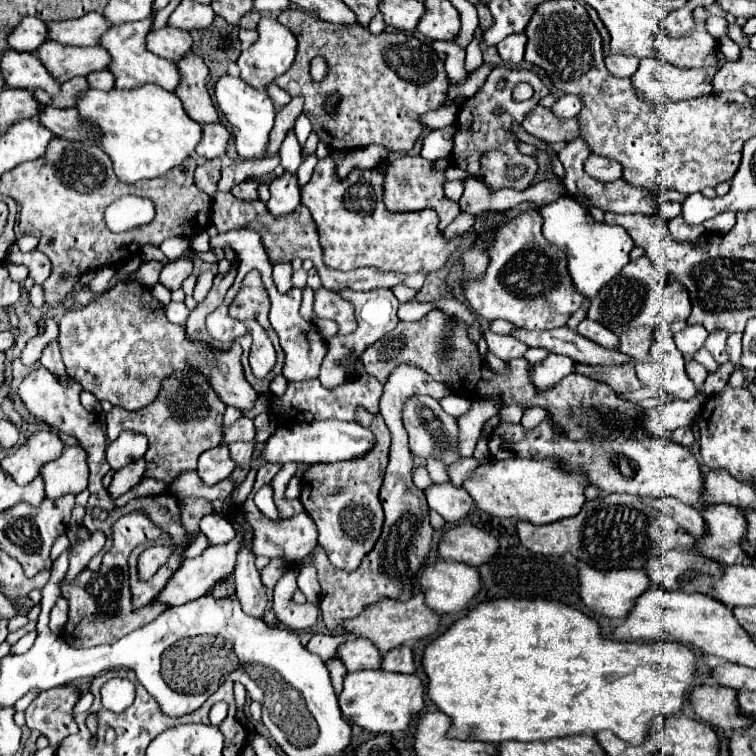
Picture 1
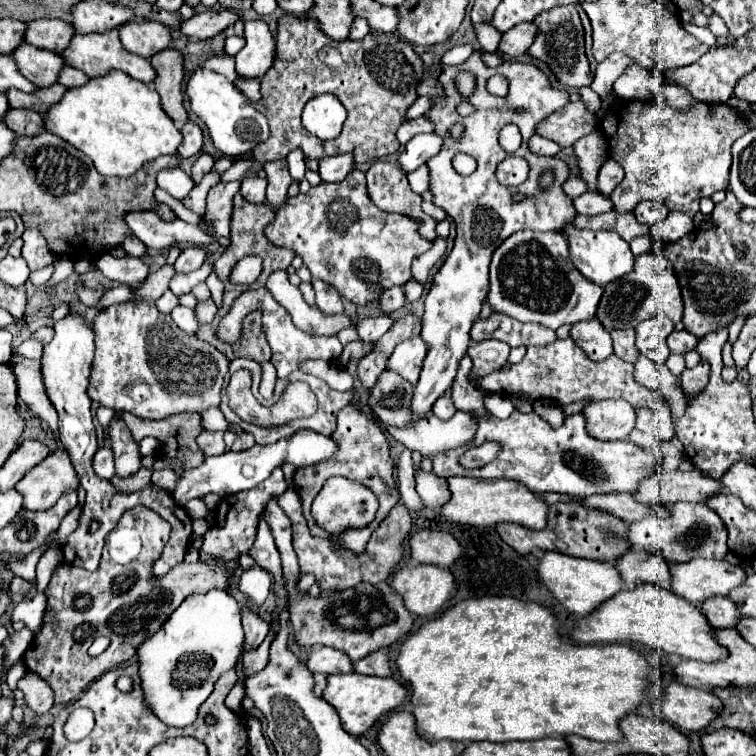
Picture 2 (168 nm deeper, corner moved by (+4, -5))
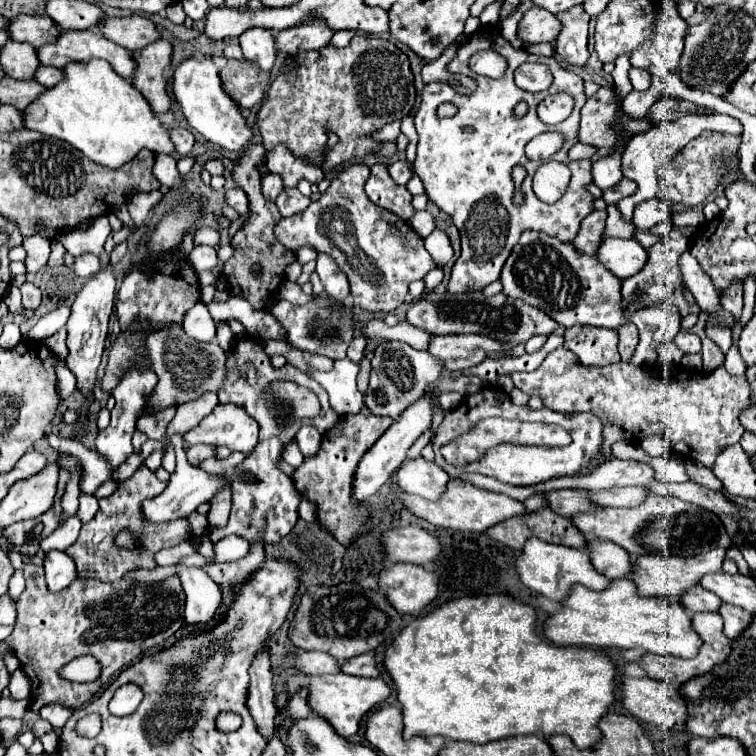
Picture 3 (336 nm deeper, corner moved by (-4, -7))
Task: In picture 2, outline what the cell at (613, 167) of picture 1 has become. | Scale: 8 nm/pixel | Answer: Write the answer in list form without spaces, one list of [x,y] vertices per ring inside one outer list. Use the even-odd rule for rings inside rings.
[[[612,158],[606,160],[604,168],[600,168],[600,176],[598,176],[598,188],[604,196],[610,196],[610,192],[620,184],[620,180],[624,178],[624,170],[618,162],[614,162]]]

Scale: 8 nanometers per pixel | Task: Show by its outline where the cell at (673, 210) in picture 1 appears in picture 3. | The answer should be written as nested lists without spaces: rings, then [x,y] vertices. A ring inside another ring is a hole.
[[[652,198],[652,200],[640,202],[636,206],[636,210],[634,210],[634,224],[638,228],[642,228],[642,230],[650,230],[652,226],[656,226],[660,222],[670,220],[670,214],[672,214],[672,208],[670,208],[668,202]]]

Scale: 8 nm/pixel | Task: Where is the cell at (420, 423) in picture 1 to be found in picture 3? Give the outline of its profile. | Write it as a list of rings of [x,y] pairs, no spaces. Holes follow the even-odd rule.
[[[384,340],[374,348],[372,358],[372,370],[370,370],[370,386],[364,396],[364,402],[368,410],[376,416],[390,416],[398,418],[402,410],[406,410],[416,398],[422,396],[424,388],[430,386],[430,382],[436,382],[444,372],[444,362],[436,358],[430,352],[418,352],[406,342],[398,340]]]

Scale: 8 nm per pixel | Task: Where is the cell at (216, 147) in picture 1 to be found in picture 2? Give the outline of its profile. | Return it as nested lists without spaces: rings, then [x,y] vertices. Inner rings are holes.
[[[186,122],[180,130],[184,134],[184,142],[180,144],[180,156],[182,158],[192,158],[192,156],[198,156],[202,152],[202,146],[204,146],[204,134],[202,130],[198,128],[198,124],[194,122]]]

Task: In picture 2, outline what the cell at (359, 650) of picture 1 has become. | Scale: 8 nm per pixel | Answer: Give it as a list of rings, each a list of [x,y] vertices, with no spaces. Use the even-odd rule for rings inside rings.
[[[322,646],[322,648],[312,650],[306,664],[312,672],[324,672],[324,674],[354,672],[354,666],[352,666],[352,660],[348,658],[348,654],[344,654],[336,648],[330,648],[330,646]]]

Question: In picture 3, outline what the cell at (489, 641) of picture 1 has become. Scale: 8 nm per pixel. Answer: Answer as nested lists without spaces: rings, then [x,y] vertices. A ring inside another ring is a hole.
[[[462,596],[414,618],[386,646],[384,668],[390,672],[396,700],[402,704],[402,736],[444,736],[486,744],[516,734],[568,734],[578,748],[600,740],[596,720],[614,702],[616,668],[610,658],[588,648],[564,648],[544,642],[536,632],[536,612],[510,596]]]

